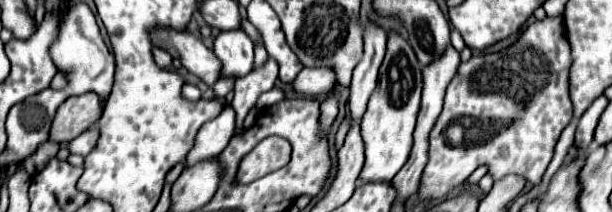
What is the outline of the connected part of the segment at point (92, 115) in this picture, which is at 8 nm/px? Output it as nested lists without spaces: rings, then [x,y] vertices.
[[[84,93],[78,97],[66,99],[54,117],[50,139],[64,143],[82,135],[86,129],[98,123],[104,113],[104,101],[98,99],[98,93]]]

